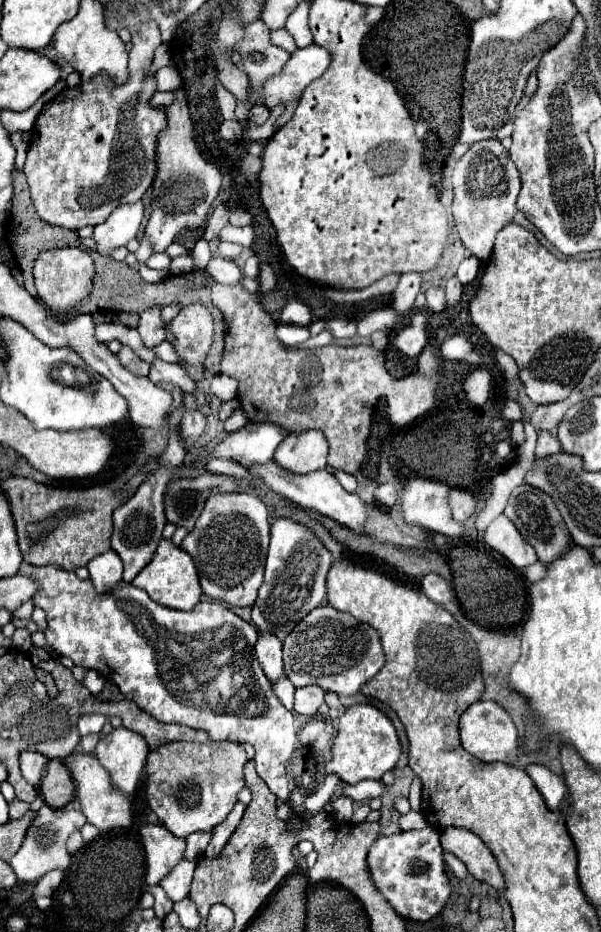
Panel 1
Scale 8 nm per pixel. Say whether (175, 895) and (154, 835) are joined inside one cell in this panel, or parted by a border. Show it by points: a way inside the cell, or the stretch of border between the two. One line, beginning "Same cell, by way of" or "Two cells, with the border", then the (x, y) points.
Two cells, with the border (159, 885), (160, 881), (166, 875), (169, 875), (170, 871), (174, 870), (174, 867), (179, 866), (185, 860)

